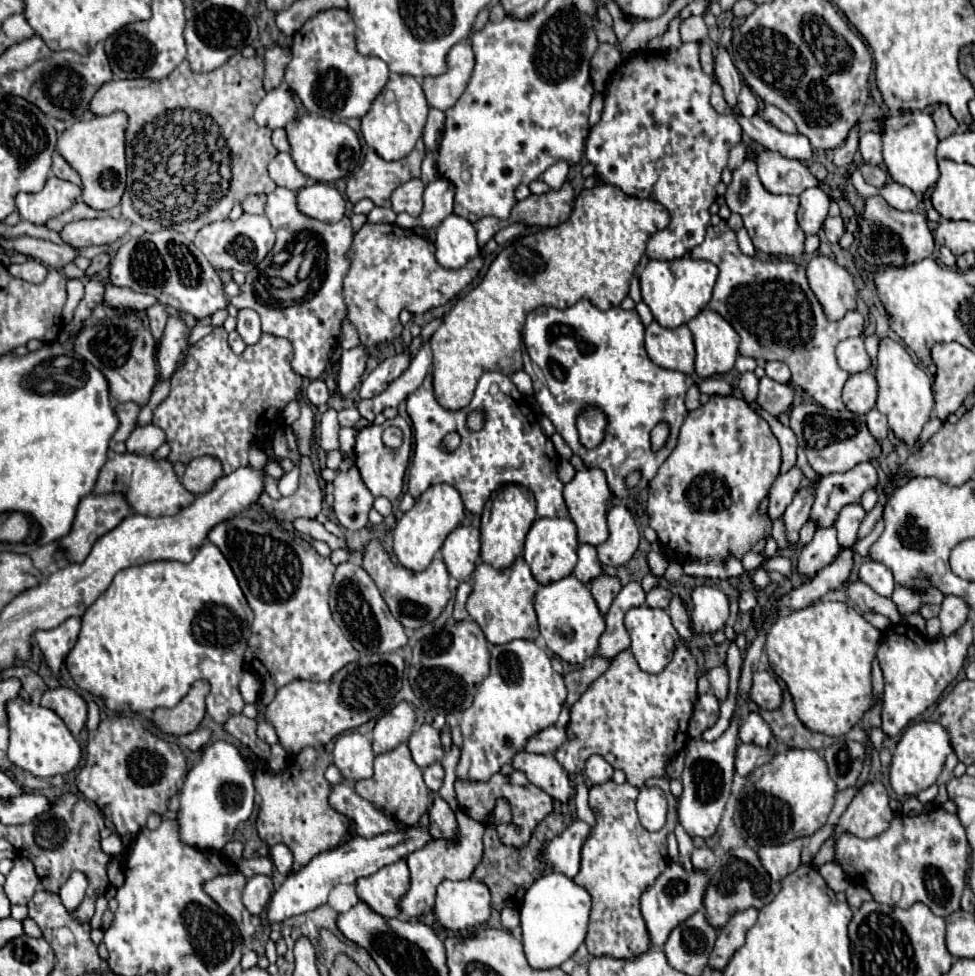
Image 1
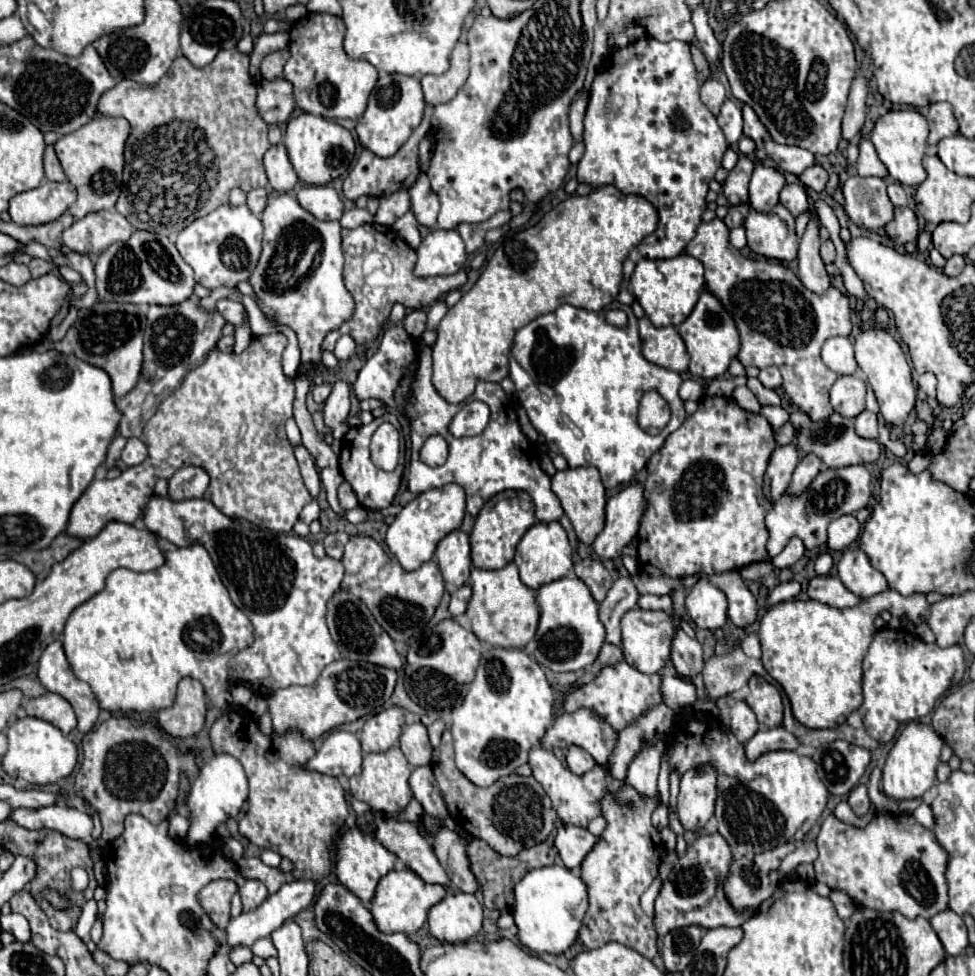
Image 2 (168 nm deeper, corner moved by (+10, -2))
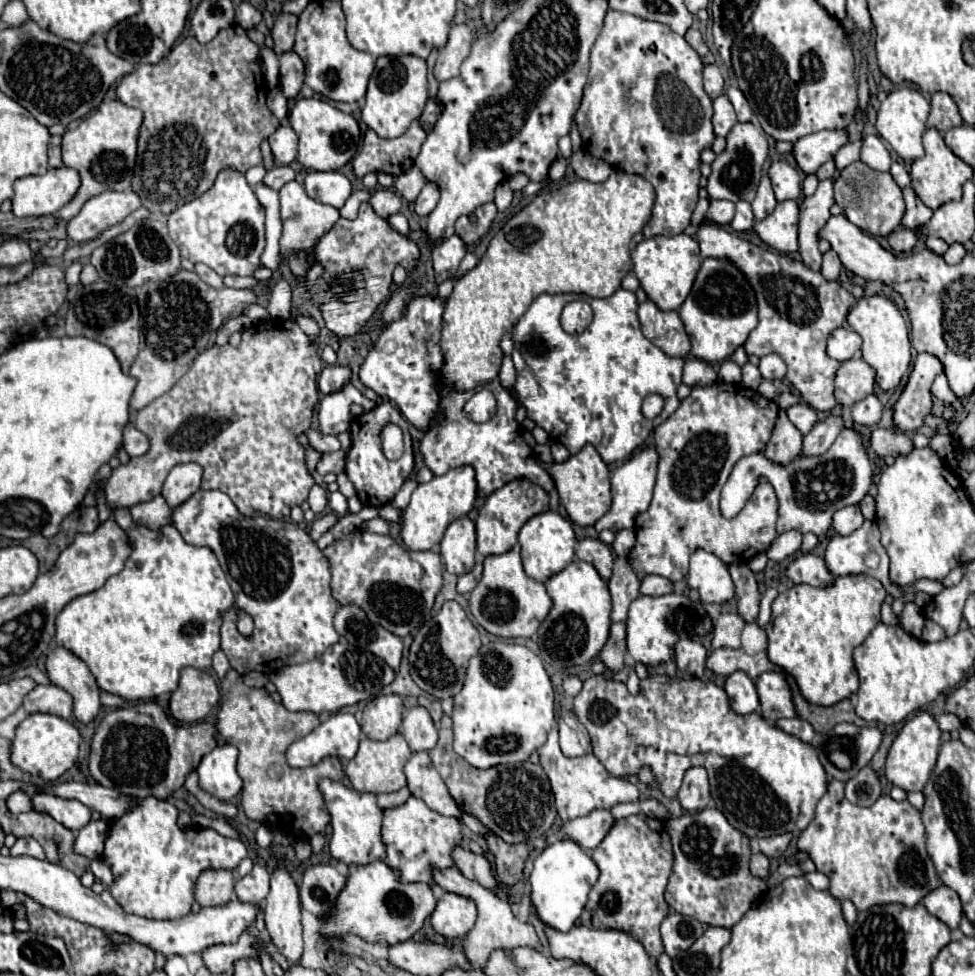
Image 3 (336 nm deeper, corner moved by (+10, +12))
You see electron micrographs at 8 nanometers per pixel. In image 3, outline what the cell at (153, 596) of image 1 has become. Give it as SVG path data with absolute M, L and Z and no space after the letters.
M136 525L130 529L134 545L124 569L112 575L104 587L70 601L56 619L56 645L72 651L92 671L100 689L120 695L126 701L156 699L178 687L182 667L210 669L212 655L220 649L222 613L234 605L234 593L226 575L208 547L194 547L182 539L174 525L152 531Z

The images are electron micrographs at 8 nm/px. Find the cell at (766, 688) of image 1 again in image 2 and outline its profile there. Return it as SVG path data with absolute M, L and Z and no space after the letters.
M762 677L750 679L748 687L750 687L750 695L746 697L746 703L750 705L758 721L766 723L768 727L778 727L782 723L780 691Z

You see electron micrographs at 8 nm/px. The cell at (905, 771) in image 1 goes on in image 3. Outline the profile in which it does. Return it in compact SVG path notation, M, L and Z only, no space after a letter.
M920 711L910 721L906 721L906 725L896 735L896 739L888 751L886 767L884 767L886 779L904 791L922 791L936 765L936 757L938 757L938 749L940 749L940 733L942 731L940 731L938 723L926 711Z

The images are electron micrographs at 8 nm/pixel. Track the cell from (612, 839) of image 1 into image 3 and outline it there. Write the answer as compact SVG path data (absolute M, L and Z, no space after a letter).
M646 815L618 819L604 841L594 849L592 859L600 869L600 877L592 887L586 903L586 909L592 913L594 927L624 931L642 943L652 959L660 957L664 953L660 923L670 911L664 899L664 889L674 863L672 843L664 823Z

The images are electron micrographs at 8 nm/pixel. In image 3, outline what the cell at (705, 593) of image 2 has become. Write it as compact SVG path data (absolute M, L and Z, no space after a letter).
M696 549L690 557L688 585L700 593L704 603L726 603L734 597L728 565L704 549Z

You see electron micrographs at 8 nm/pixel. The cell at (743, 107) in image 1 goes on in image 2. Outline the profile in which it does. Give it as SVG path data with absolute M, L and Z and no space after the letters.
M726 99L726 103L722 105L722 111L718 115L718 125L722 127L724 135L726 135L726 141L732 145L732 143L738 143L738 139L742 137L742 111L740 111L740 105L736 105L734 101Z

